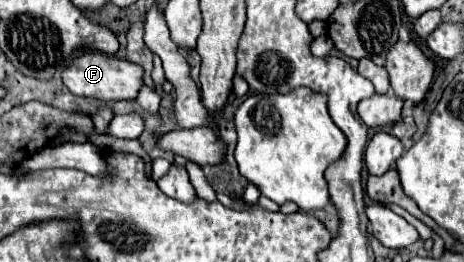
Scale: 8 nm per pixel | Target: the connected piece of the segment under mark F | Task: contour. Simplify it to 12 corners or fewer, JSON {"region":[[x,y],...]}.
{"region":[[83,53],[61,73],[73,95],[131,101],[143,69]]}

